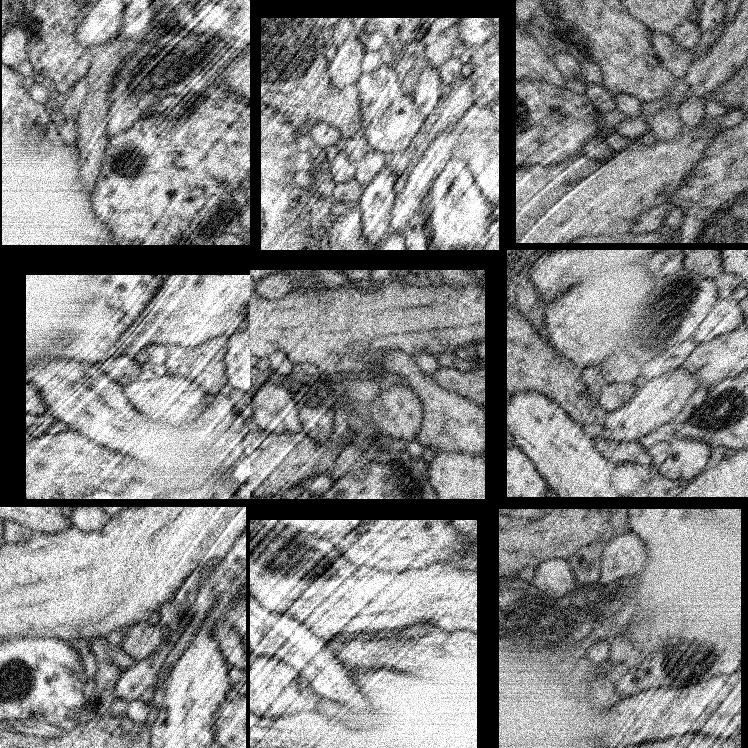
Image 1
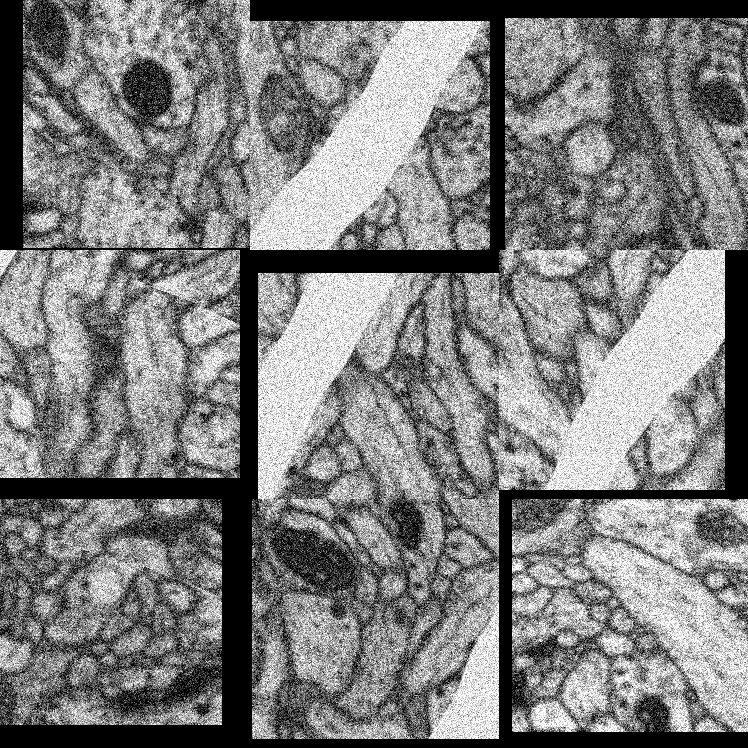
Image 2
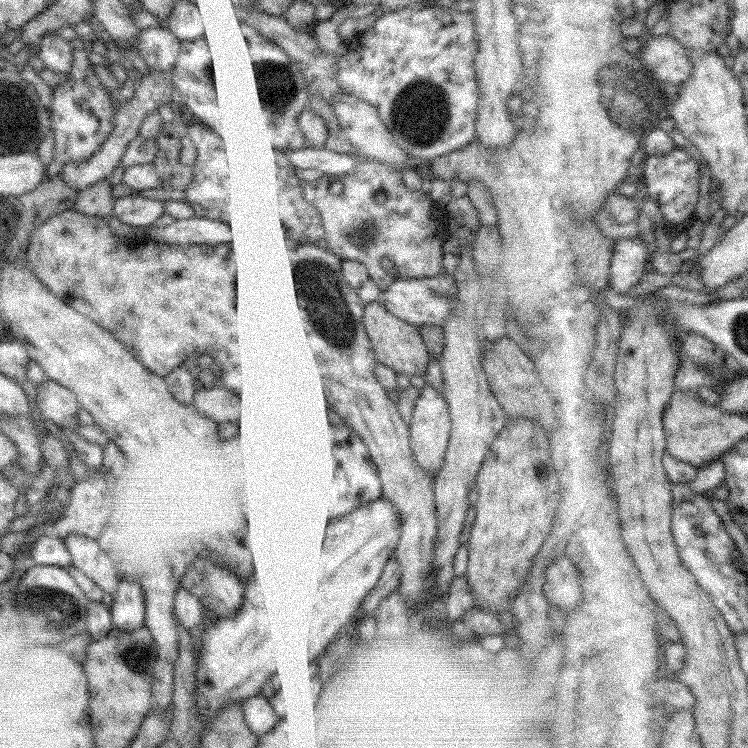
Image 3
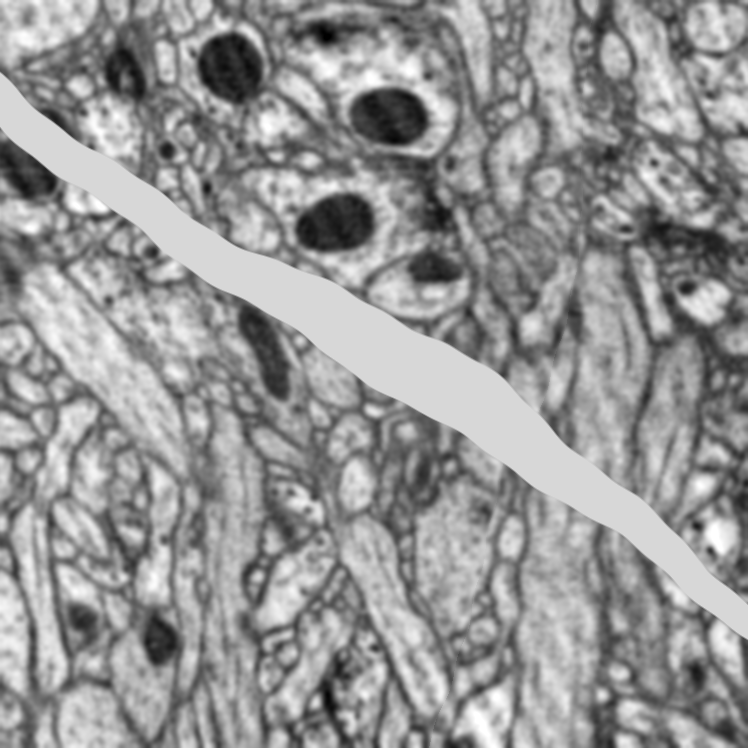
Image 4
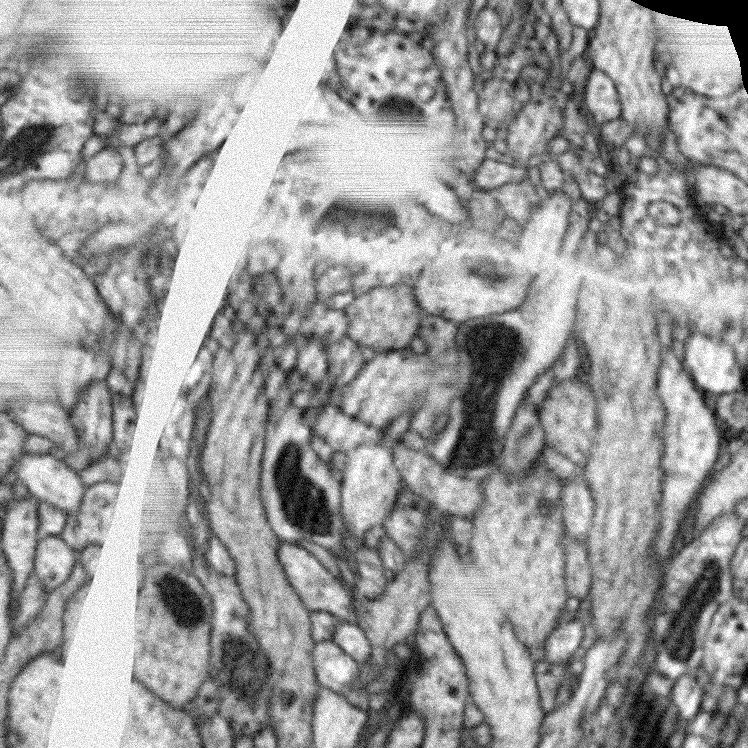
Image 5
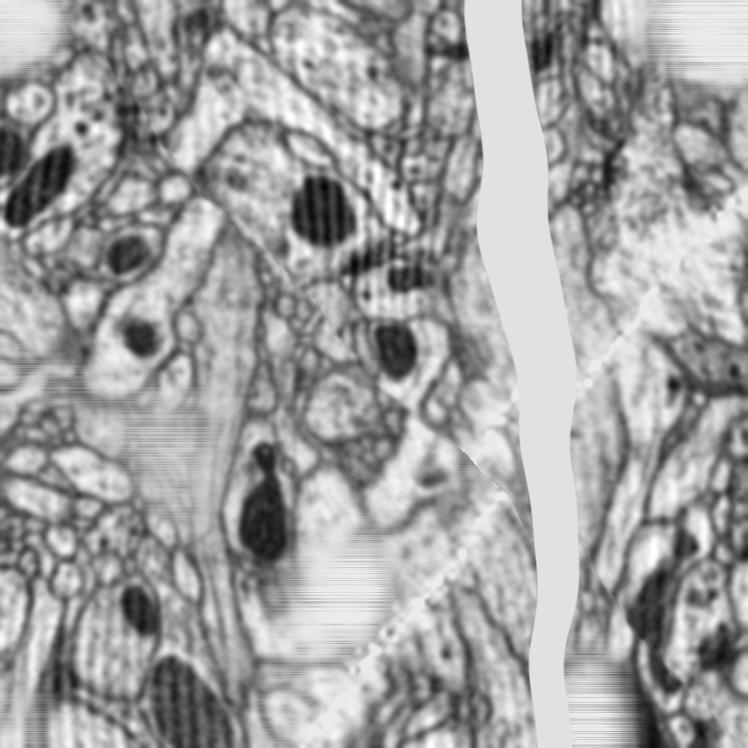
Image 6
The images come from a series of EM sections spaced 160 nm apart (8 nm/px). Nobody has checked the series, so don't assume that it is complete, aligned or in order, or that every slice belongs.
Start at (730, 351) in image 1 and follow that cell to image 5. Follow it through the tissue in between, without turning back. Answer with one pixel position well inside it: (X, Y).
(92, 422)

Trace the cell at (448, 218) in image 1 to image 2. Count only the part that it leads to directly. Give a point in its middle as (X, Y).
(97, 591)

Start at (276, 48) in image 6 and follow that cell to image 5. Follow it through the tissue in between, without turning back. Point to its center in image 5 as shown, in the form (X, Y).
(380, 67)

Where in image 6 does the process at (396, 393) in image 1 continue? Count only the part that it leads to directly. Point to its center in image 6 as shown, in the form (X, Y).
(601, 59)

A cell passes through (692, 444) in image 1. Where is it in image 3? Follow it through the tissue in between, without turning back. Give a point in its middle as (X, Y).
(214, 588)

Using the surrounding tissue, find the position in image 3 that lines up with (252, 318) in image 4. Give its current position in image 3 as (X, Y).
(310, 279)

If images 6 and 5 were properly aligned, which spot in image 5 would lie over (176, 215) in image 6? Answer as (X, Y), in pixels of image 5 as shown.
(141, 181)

